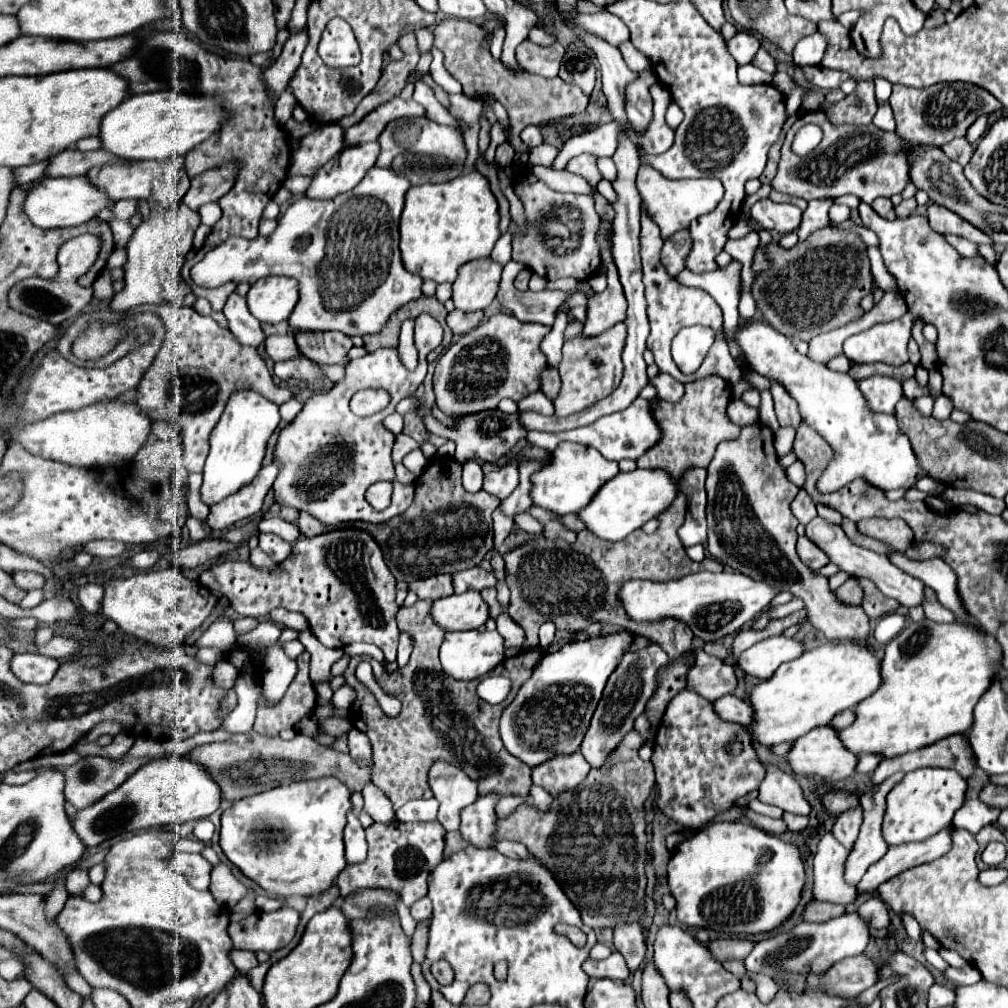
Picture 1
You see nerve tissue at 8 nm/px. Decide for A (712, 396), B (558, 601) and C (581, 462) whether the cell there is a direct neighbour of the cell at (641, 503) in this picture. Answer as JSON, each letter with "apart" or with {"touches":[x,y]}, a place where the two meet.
{"A":{"touches":[659,469]},"B":{"touches":[611,540]},"C":{"touches":[599,490]}}

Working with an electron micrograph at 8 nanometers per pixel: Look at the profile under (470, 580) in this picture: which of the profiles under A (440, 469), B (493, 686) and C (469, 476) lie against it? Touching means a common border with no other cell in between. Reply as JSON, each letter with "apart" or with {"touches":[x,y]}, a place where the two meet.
{"A":{"touches":[465,568]},"B":"apart","C":"apart"}

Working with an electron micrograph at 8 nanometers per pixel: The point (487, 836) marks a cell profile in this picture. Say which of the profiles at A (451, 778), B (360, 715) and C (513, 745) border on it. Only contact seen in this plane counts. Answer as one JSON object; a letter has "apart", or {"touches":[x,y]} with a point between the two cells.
{"A":{"touches":[462,810]},"B":{"touches":[491,790]},"C":"apart"}

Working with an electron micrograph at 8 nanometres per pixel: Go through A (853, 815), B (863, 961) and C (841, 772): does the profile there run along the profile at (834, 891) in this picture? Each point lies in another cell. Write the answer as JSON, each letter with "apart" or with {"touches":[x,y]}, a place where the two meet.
{"A":{"touches":[839,842]},"B":"apart","C":"apart"}

